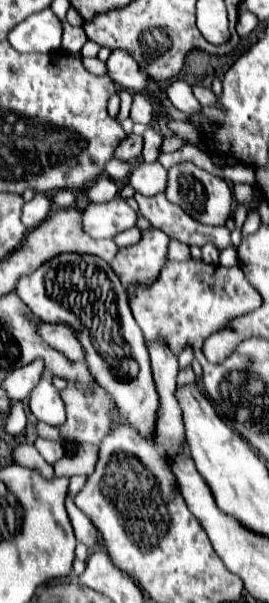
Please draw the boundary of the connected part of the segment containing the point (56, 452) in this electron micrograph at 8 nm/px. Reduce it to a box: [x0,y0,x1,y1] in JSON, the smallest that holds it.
[34,438,64,464]

